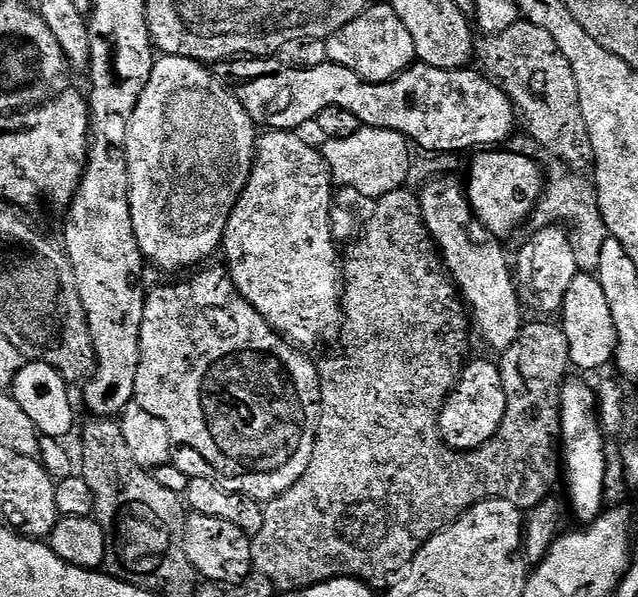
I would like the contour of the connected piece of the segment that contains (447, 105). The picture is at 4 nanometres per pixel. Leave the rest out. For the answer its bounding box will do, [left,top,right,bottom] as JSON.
[212,57,516,153]

